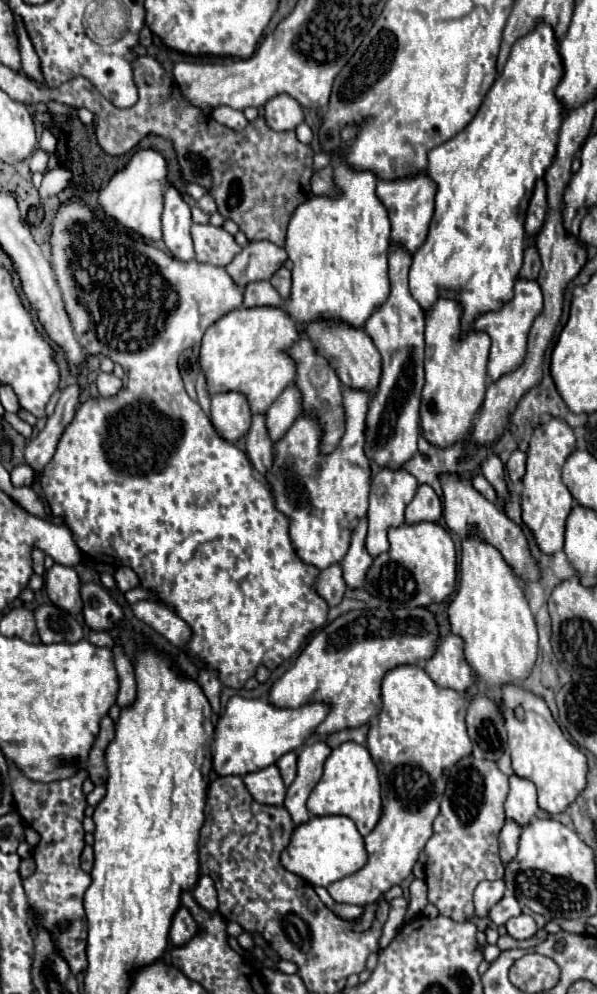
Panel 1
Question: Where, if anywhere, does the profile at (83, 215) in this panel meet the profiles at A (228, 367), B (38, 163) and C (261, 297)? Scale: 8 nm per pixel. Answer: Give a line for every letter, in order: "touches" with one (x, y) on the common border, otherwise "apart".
A: touches (216, 321)
B: apart
C: touches (243, 295)

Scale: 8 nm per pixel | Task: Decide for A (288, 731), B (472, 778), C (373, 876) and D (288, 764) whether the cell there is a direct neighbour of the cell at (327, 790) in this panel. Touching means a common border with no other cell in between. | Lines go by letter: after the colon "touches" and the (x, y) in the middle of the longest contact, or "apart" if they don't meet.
A: apart
B: apart
C: touches (379, 788)
D: apart

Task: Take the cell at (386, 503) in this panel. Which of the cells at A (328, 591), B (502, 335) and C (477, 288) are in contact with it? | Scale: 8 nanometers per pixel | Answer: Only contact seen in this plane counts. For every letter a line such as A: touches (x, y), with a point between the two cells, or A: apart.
A: apart
B: apart
C: apart

